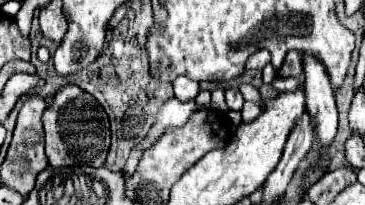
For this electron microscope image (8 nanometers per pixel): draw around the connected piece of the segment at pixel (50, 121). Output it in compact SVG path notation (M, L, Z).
M64 85L50 107L44 111L44 133L46 133L46 157L52 167L72 167L88 163L102 167L110 149L110 123L100 103L76 85Z

